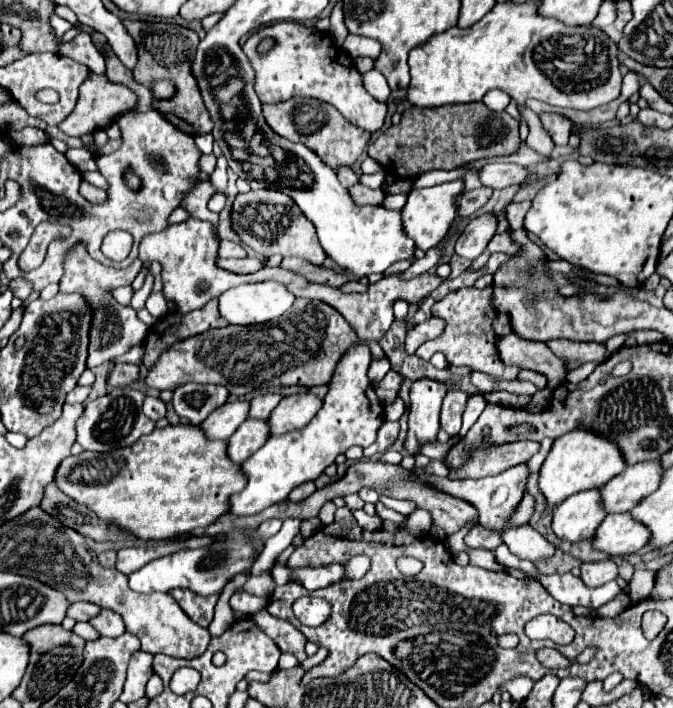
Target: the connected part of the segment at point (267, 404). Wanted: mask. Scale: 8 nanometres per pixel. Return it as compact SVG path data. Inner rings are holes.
M266 393L266 395L258 395L252 399L252 407L250 407L250 417L252 419L268 419L268 415L274 411L274 407L282 401L280 393Z

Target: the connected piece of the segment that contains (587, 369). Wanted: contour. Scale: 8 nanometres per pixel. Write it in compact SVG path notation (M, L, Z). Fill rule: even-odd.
M584 363L584 365L580 365L580 367L569 371L566 380L570 383L580 383L580 381L584 381L596 367L598 367L598 363Z

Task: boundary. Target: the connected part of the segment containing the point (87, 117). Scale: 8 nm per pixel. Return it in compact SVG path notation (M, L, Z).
M90 73L88 79L84 81L84 85L80 85L80 97L78 97L78 103L76 103L74 111L58 127L66 135L82 137L84 133L96 133L96 131L104 129L120 113L130 111L134 107L136 107L136 95L128 87L118 85L118 83L110 83L106 79L106 75L94 75L94 73Z

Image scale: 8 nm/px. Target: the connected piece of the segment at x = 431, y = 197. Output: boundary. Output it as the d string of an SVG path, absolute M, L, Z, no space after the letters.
M456 179L428 189L414 189L408 193L408 203L402 209L402 223L404 223L406 235L414 239L418 249L428 251L446 237L450 225L456 219L456 199L462 195L462 191L464 191L464 181Z

